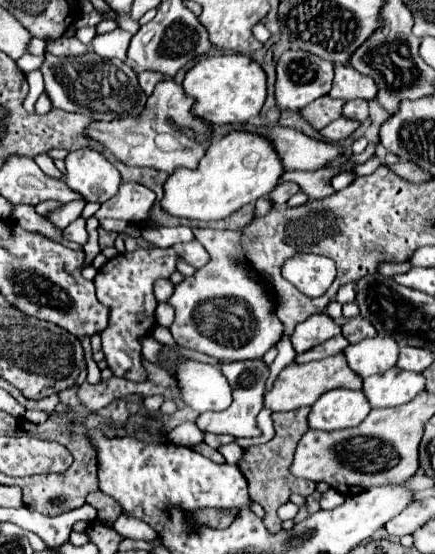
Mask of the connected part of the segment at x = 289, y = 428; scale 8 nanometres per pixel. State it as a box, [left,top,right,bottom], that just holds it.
[237,408,315,532]

